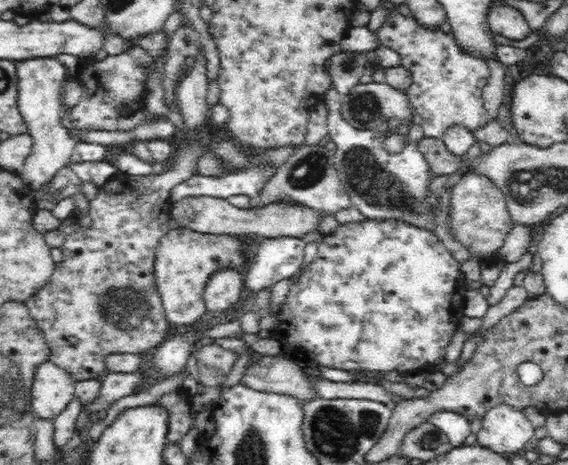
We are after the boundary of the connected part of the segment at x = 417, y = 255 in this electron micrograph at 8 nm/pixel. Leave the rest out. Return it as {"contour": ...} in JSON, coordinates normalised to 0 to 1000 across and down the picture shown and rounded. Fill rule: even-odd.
{"contour":[[[639,471],[629,477],[600,480],[583,503],[558,529],[558,548],[530,578],[525,600],[512,613],[502,647],[488,667],[488,712],[482,716],[484,729],[498,742],[498,766],[514,776],[523,776],[523,763],[539,770],[539,781],[553,778],[562,791],[586,791],[588,796],[611,796],[621,802],[643,798],[653,800],[720,800],[720,796],[738,796],[752,791],[755,783],[764,783],[766,774],[783,766],[783,753],[792,742],[794,729],[801,723],[812,686],[817,682],[819,643],[805,637],[805,594],[808,611],[817,611],[817,591],[801,563],[801,555],[780,527],[780,520],[755,492],[724,486],[720,480],[685,473]]]}

